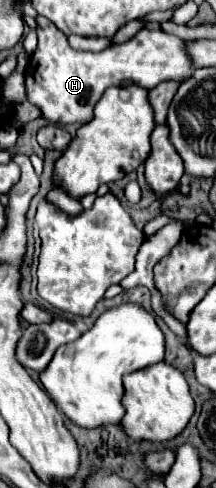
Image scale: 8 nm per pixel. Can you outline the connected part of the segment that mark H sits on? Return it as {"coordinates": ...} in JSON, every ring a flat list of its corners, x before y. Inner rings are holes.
{"coordinates":[[38,17,38,49,30,57,26,71,26,99,40,109,40,117,50,123,88,123,94,105,110,85,138,83,146,89,162,81,184,81,190,77,192,65,184,51,182,39,164,31,142,29,132,39,116,43,100,53,76,51,68,45,66,35,46,17]]}

